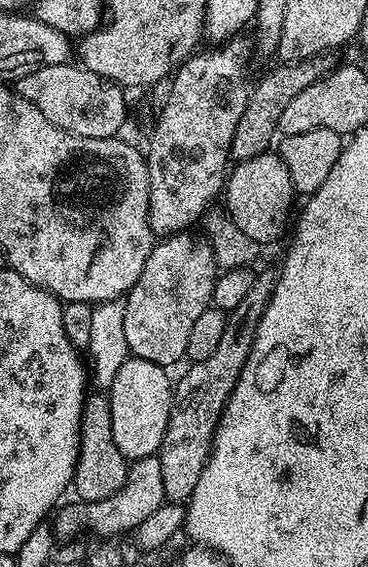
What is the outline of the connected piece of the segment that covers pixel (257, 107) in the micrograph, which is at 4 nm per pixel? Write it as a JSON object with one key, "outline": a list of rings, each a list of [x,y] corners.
{"outline":[[[325,53],[315,55],[313,59],[300,59],[297,63],[281,62],[280,67],[273,69],[269,75],[264,75],[260,79],[260,84],[251,88],[246,110],[242,112],[242,118],[238,121],[238,129],[234,129],[234,141],[232,142],[233,160],[239,161],[249,159],[250,157],[258,157],[265,154],[269,150],[268,147],[277,138],[280,129],[280,118],[286,109],[286,105],[290,105],[290,101],[294,101],[294,97],[298,97],[298,93],[302,93],[302,89],[307,89],[310,85],[314,85],[314,81],[318,81],[323,75],[327,75],[333,70],[333,56]]]}

